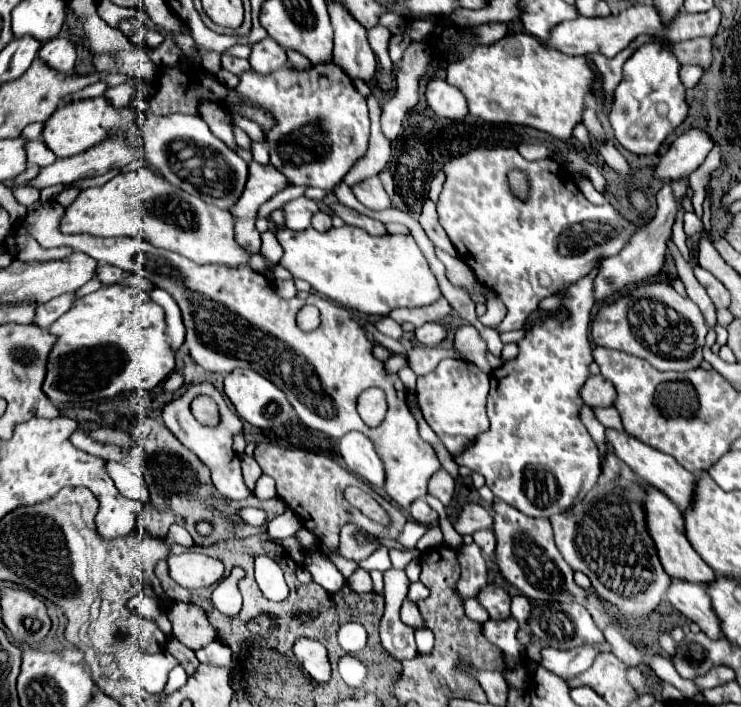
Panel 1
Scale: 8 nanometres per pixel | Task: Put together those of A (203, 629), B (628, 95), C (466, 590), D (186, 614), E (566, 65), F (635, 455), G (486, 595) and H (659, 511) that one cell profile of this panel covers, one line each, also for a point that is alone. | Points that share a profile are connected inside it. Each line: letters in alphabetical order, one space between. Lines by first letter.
A D
B
C
E
F
G
H

